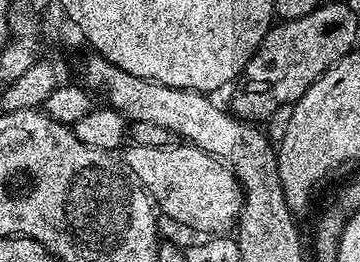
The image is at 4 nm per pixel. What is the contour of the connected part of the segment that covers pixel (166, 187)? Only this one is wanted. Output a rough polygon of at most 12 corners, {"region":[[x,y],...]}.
{"region":[[188,143],[130,144],[123,164],[164,216],[201,235],[241,215],[237,177]]}

